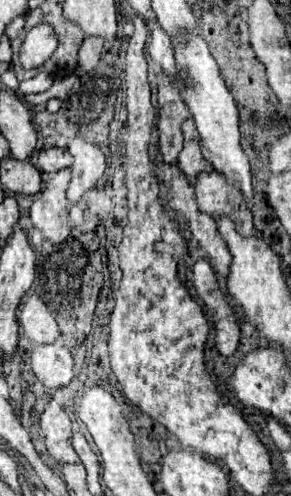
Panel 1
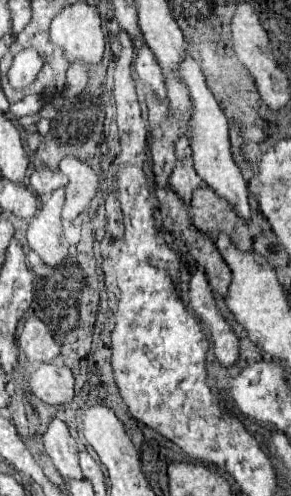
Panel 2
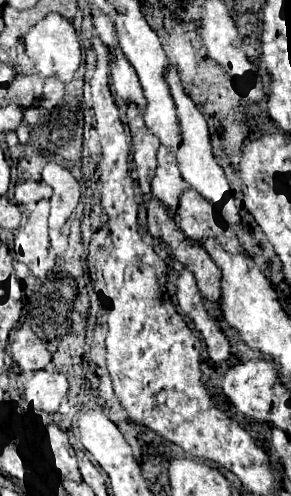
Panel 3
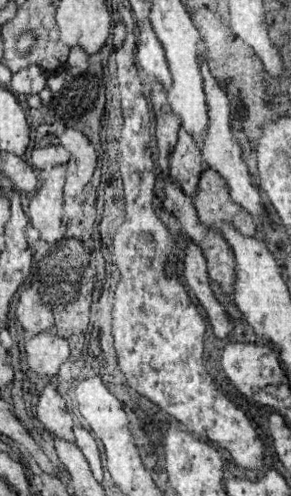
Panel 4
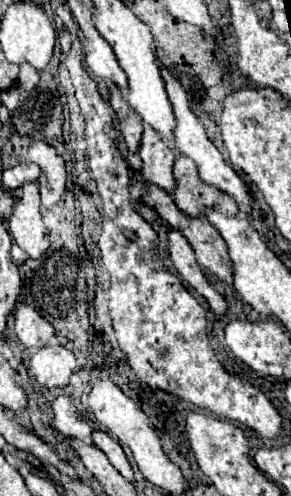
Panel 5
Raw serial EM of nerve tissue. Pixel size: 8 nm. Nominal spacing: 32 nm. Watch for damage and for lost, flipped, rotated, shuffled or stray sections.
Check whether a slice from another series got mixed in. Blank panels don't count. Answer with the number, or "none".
none

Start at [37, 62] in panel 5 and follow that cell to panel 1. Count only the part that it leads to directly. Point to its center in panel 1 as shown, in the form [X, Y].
[92, 6]

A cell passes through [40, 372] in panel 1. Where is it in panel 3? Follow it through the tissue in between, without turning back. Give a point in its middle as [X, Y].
[45, 391]

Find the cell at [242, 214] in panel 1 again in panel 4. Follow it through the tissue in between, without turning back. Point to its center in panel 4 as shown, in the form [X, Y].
[212, 200]

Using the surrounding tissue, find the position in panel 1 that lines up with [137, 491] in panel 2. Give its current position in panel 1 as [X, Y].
[129, 474]

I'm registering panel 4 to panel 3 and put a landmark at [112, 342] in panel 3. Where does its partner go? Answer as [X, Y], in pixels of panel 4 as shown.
[119, 312]

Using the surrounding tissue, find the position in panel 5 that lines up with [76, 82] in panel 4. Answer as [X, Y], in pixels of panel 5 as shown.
[32, 95]

